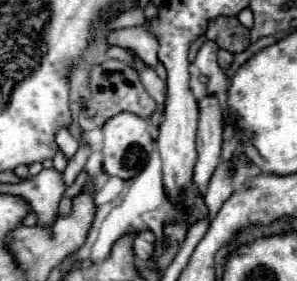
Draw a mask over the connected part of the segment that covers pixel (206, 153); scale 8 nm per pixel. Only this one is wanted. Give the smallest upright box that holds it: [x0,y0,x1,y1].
[194,95,222,193]

